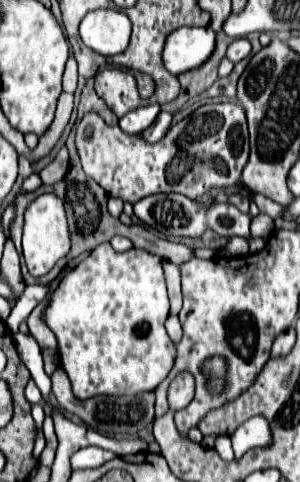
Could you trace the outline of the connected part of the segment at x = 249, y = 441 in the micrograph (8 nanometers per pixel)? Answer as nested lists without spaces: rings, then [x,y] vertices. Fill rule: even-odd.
[[[256,416],[252,420],[246,420],[234,434],[232,434],[232,444],[236,452],[236,460],[240,460],[250,448],[258,446],[268,446],[272,440],[270,436],[270,426],[262,416]]]

